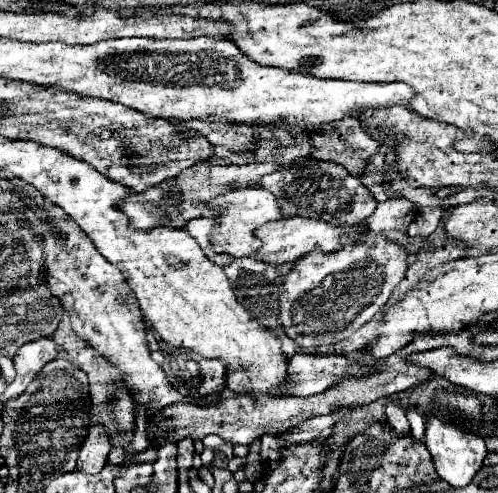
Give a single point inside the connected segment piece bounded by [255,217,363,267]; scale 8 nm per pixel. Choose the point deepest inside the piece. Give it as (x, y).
(282, 242)

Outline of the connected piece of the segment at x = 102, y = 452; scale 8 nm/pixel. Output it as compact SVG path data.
M93 425L87 439L79 449L77 471L81 473L99 473L107 465L107 457L111 451L111 443L101 425Z

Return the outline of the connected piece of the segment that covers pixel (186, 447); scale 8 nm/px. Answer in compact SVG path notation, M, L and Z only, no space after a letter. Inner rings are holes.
M191 439L177 443L177 467L181 473L185 473L193 467L193 455L195 455L195 449L193 449Z

